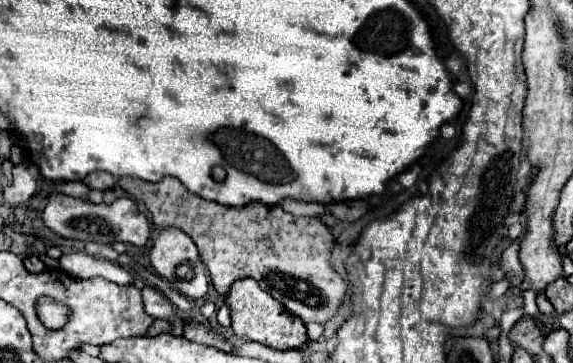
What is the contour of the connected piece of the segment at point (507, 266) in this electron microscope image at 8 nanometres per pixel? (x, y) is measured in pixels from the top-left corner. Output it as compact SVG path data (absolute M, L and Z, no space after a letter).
M521 239L513 241L513 245L507 247L507 249L503 251L503 257L501 257L501 267L503 267L503 271L507 271L507 273L513 275L513 281L511 281L513 285L519 285L521 279L523 279L523 269L521 269L519 255L517 255L517 251L519 251L519 241L521 241Z

